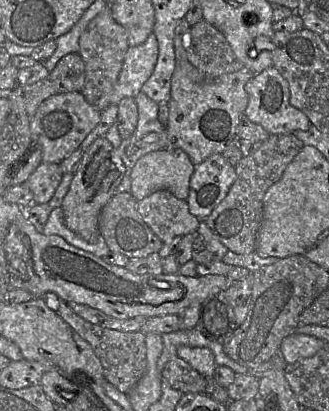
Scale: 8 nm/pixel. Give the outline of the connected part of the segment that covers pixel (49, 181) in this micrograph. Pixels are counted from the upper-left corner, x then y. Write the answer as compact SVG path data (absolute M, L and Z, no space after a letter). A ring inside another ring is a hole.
M42 162L24 183L33 193L33 203L44 204L50 201L62 177L60 164Z

